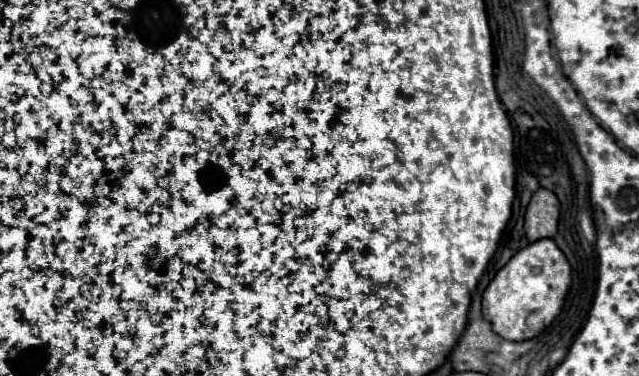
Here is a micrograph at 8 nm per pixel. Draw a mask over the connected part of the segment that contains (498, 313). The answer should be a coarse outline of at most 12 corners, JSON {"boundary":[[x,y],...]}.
{"boundary":[[553,239],[517,251],[483,291],[507,341],[559,315],[569,261]]}

